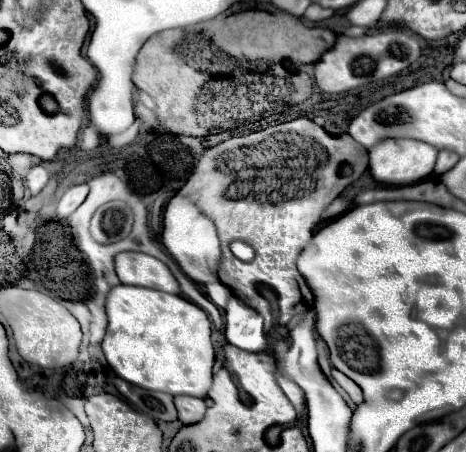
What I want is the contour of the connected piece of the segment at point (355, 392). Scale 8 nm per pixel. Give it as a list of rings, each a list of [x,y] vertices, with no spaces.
[[[331,369],[331,373],[333,373],[333,379],[345,389],[345,393],[353,399],[353,403],[361,403],[363,401],[363,391],[361,391],[361,387],[355,383],[355,381],[351,381],[347,375],[343,375],[341,371],[337,371],[337,369]]]

